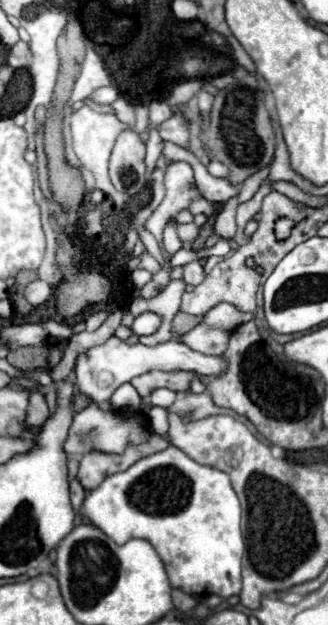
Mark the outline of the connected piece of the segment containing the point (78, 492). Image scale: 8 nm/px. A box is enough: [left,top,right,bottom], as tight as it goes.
[70,480,86,512]

